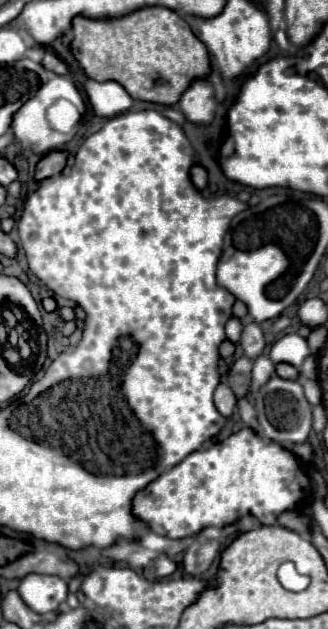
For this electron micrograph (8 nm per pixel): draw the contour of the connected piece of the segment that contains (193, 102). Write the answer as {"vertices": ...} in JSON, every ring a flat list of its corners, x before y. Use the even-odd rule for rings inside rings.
{"vertices":[[197,79,179,101,179,109,193,125,209,125,215,117,215,93,209,81]]}

